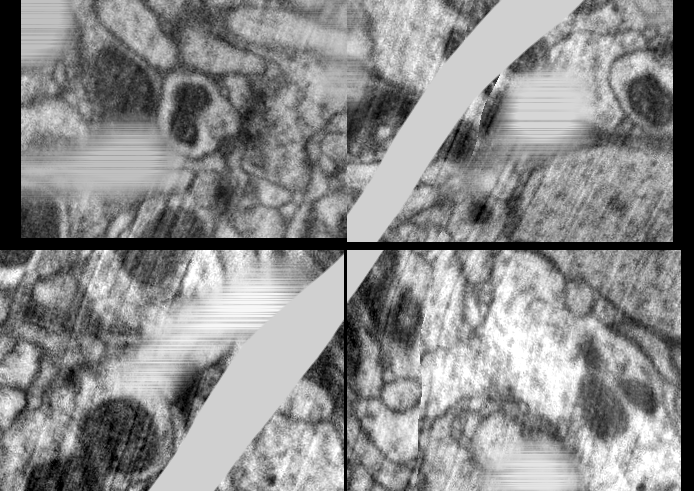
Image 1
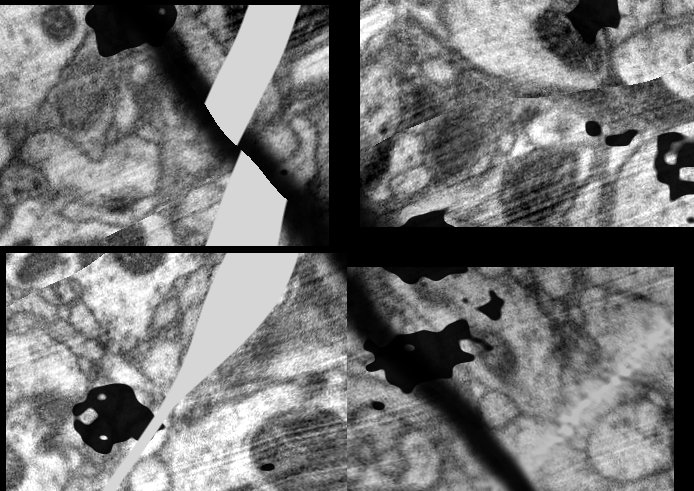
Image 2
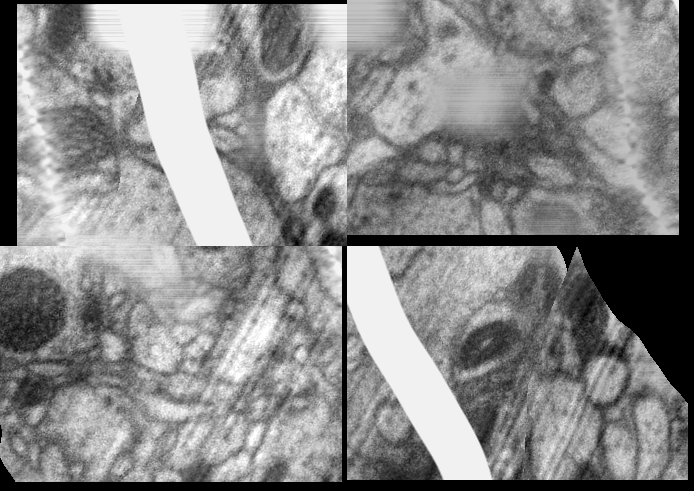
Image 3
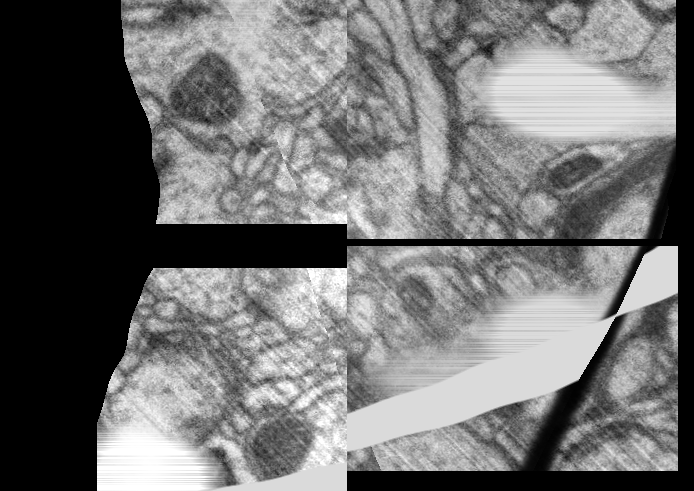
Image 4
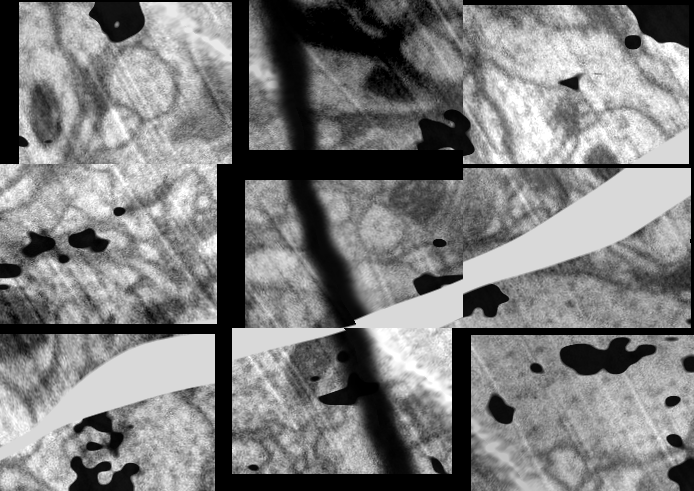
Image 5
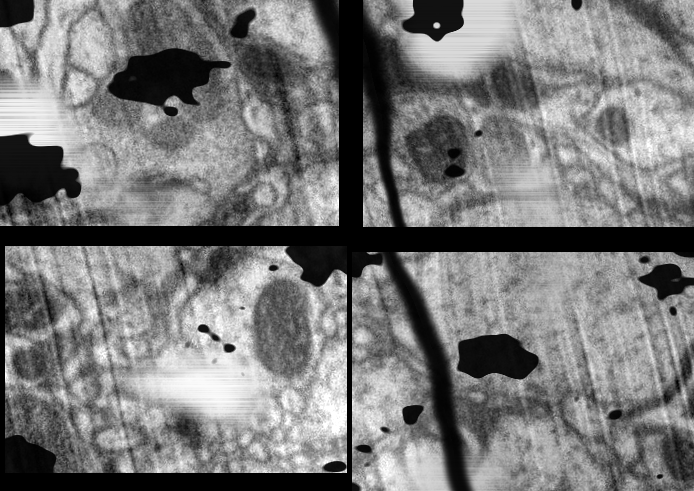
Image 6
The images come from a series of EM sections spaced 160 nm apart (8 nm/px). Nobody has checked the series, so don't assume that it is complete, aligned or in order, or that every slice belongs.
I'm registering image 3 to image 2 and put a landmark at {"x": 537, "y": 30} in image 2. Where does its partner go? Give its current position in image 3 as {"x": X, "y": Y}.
{"x": 277, "y": 11}

